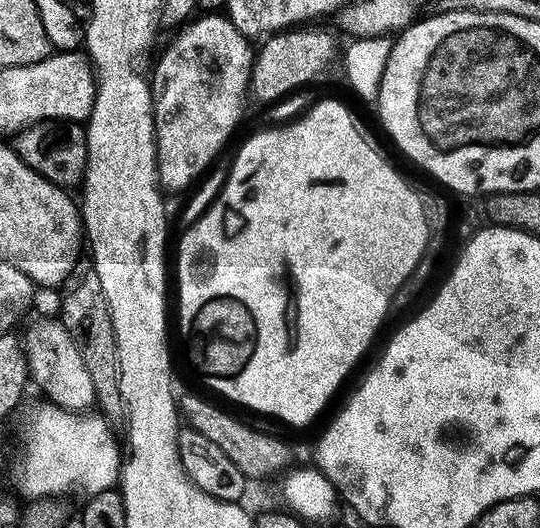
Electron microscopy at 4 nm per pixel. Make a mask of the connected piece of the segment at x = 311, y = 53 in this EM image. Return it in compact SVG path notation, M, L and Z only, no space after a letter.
M291 27L285 31L279 31L273 35L267 36L261 42L254 58L254 70L250 76L249 96L258 101L278 101L281 97L289 95L293 89L298 89L301 85L306 85L309 81L314 81L330 64L334 61L334 56L339 56L340 45L338 41L326 29L310 29L314 27Z

